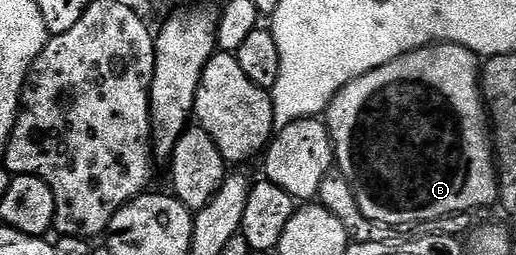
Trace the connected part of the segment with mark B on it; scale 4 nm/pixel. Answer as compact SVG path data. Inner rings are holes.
M437 43L430 47L420 47L406 53L354 81L350 81L332 99L326 112L328 132L332 135L334 163L339 174L352 187L356 195L358 209L372 223L381 223L401 229L415 228L418 223L434 221L454 213L476 213L479 207L488 207L498 199L498 163L494 158L494 143L490 138L490 119L486 114L486 104L482 98L482 63L470 49L456 43Z

